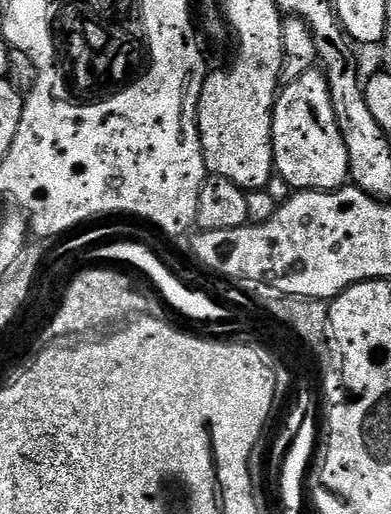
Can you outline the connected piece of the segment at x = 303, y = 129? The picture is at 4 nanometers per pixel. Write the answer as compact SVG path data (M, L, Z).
M311 70L300 74L296 82L285 85L274 102L274 166L277 175L288 182L291 189L300 192L335 192L350 180L350 163L340 126L336 122L336 110L332 110L332 98L328 82L321 71Z

